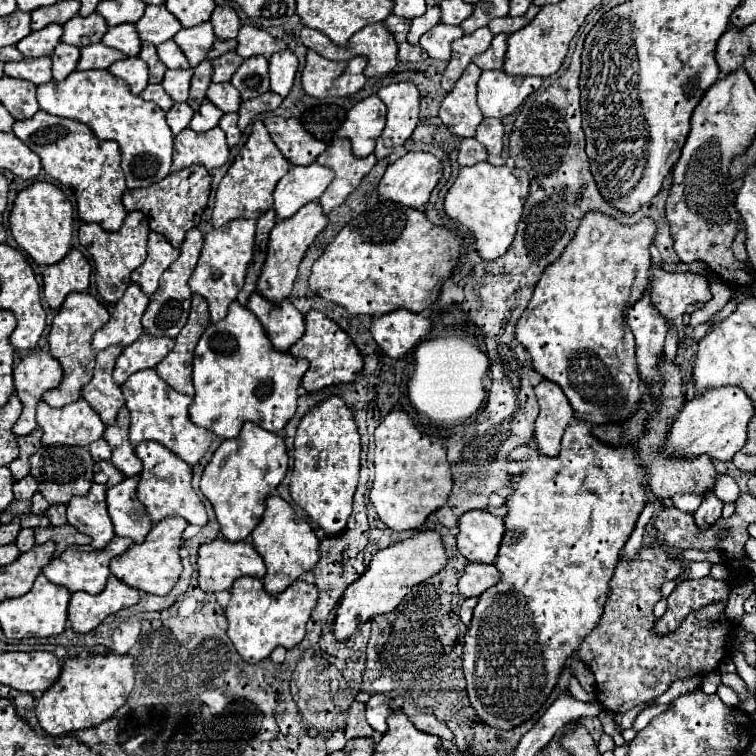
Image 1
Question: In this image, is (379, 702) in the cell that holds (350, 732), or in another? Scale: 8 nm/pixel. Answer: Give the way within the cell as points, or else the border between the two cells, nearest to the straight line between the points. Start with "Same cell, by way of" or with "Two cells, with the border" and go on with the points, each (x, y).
Two cells, with the border (365, 704), (367, 722), (373, 727), (373, 730), (376, 731)

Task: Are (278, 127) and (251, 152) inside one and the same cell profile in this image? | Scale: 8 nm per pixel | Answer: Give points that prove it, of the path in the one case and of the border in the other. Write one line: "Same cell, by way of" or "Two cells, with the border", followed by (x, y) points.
Two cells, with the border (262, 120), (271, 135), (271, 140), (273, 140), (281, 154), (292, 165)

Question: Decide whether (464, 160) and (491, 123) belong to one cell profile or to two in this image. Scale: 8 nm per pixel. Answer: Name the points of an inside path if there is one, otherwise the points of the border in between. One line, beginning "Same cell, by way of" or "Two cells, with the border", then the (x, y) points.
Two cells, with the border (475, 137), (485, 147), (488, 156)

